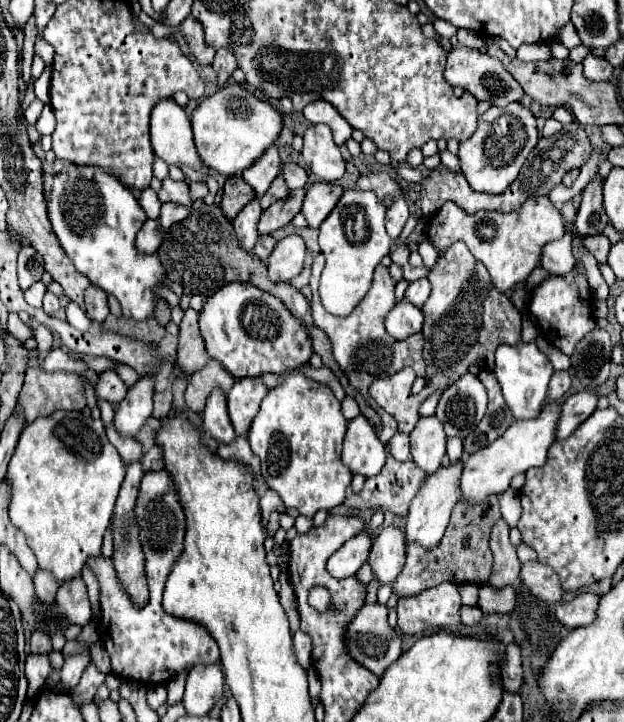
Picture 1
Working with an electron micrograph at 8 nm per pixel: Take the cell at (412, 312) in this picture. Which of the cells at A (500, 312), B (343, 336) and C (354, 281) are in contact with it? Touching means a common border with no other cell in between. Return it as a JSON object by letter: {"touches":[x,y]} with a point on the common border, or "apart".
{"A":{"touches":[424,319]},"B":{"touches":[389,333]},"C":"apart"}

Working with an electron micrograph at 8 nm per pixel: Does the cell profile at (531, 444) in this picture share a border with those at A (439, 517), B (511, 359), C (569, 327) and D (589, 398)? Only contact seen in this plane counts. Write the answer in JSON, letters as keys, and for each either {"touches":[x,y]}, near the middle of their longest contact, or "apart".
{"A":{"touches":[460,478]},"B":{"touches":[532,417]},"C":"apart","D":{"touches":[559,420]}}

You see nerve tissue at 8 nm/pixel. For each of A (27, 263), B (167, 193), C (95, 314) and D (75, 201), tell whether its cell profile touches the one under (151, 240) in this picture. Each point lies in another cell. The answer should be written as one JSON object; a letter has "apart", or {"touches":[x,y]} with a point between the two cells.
{"A":"apart","B":"apart","C":"apart","D":{"touches":[135,241]}}

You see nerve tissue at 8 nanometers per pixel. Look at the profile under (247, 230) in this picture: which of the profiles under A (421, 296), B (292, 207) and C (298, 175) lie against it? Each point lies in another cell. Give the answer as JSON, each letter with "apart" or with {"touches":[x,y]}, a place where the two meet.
{"A":"apart","B":{"touches":[257,222]},"C":"apart"}

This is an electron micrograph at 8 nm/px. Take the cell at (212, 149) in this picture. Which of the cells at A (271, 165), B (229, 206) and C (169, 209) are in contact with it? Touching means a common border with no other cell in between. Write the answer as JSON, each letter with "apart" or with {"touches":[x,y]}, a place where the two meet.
{"A":{"touches":[258,159]},"B":{"touches":[231,176]},"C":"apart"}

